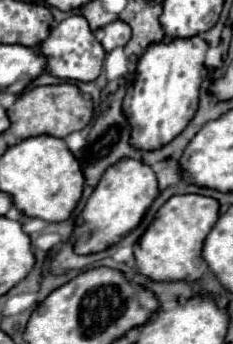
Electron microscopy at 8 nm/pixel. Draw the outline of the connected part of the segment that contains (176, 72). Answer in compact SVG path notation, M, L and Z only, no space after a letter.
M200 37L164 39L150 45L138 61L138 75L124 97L124 115L132 127L130 143L140 149L160 149L190 123L198 109L200 85L208 75L204 57L208 43Z

